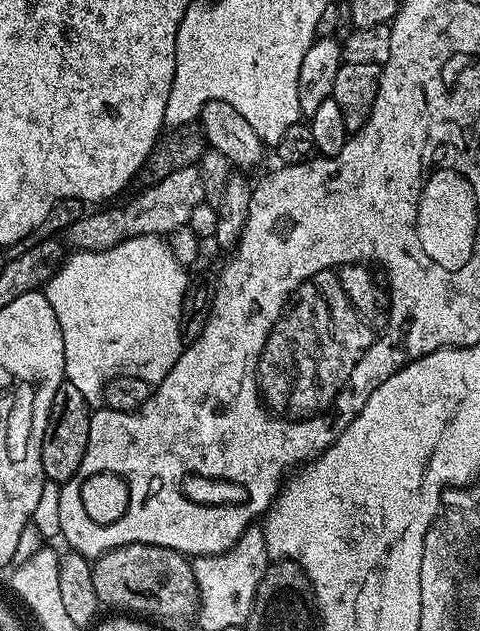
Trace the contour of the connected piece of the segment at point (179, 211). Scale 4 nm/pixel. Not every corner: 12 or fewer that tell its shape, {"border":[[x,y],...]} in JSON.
{"border":[[195,165],[66,230],[73,250],[167,235],[205,204]]}

